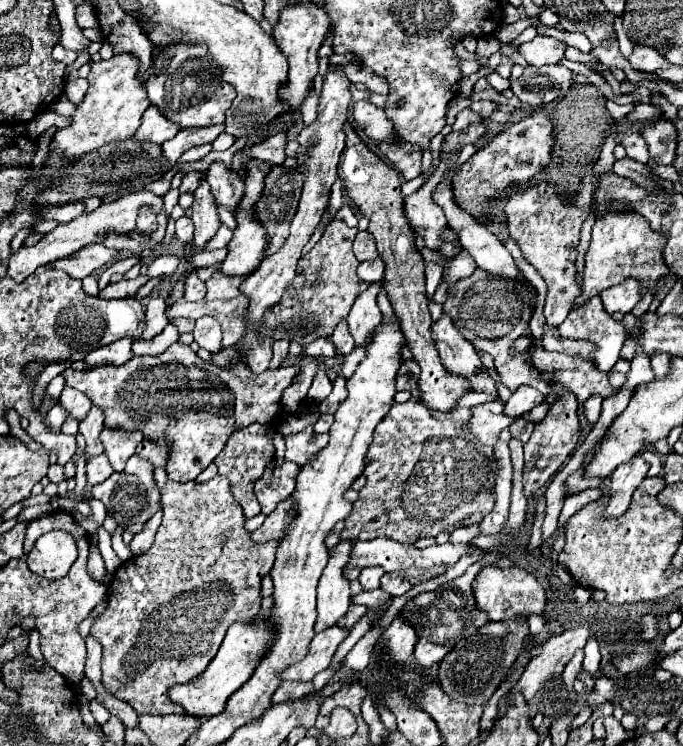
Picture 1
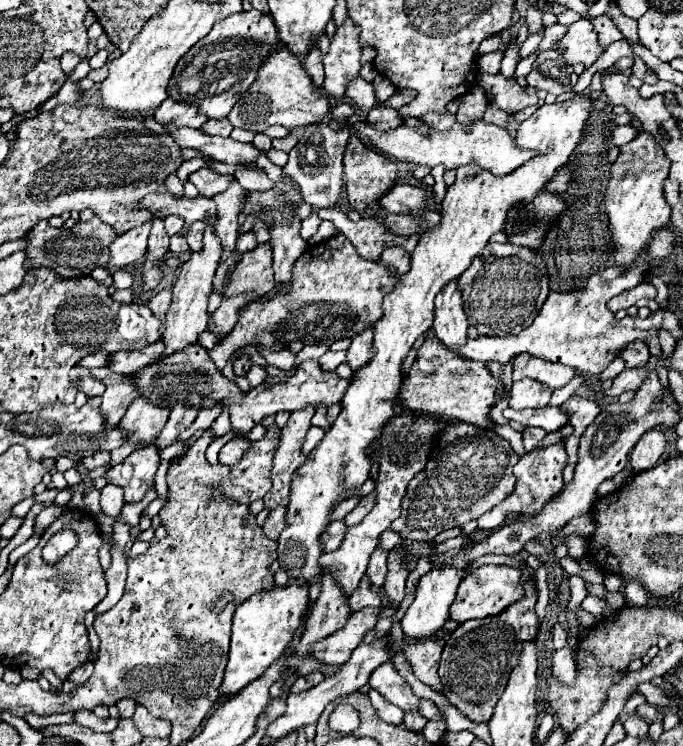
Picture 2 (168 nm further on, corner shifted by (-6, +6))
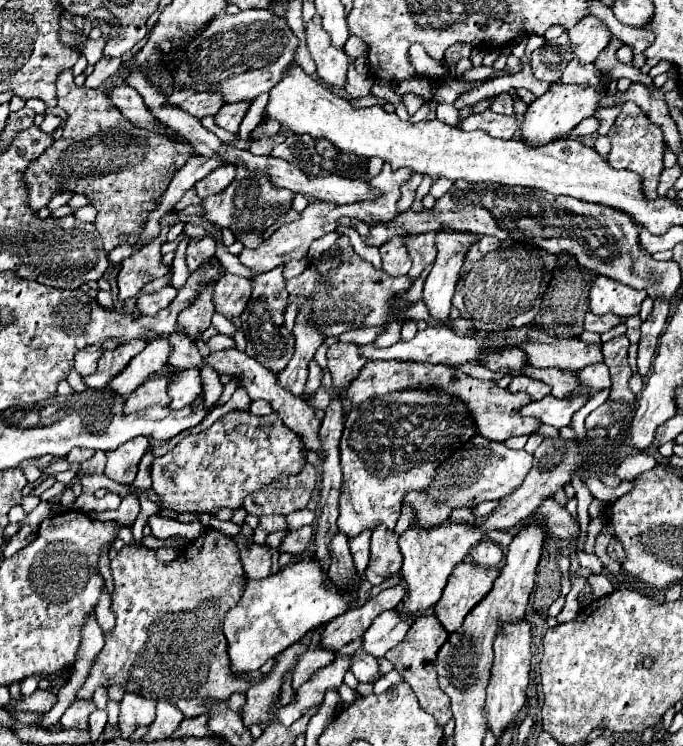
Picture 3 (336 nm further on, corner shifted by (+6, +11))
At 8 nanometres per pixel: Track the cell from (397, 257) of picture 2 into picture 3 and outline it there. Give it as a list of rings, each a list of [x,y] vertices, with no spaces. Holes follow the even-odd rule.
[[[392,238],[384,246],[380,246],[380,254],[382,254],[382,270],[388,272],[390,276],[404,276],[412,266],[408,250],[400,238]]]

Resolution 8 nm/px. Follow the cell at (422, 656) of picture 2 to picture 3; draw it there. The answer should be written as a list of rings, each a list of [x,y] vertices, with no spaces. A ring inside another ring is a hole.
[[[426,614],[414,622],[414,626],[408,630],[408,636],[396,648],[386,652],[386,658],[394,664],[394,670],[412,686],[414,694],[418,696],[420,708],[424,712],[432,714],[438,720],[438,724],[442,724],[442,726],[452,718],[452,710],[450,710],[448,696],[438,688],[438,674],[434,670],[434,662],[436,662],[436,654],[442,648],[446,638],[448,638],[448,632],[444,632],[444,628],[436,620],[436,616]]]

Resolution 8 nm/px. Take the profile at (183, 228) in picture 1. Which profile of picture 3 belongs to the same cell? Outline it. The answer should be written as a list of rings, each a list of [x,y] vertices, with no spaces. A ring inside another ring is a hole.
[[[206,236],[202,240],[190,240],[188,244],[188,250],[186,250],[186,264],[188,264],[188,270],[194,272],[198,266],[202,266],[204,262],[208,262],[210,258],[214,258],[214,248],[216,248],[216,242],[214,238]]]

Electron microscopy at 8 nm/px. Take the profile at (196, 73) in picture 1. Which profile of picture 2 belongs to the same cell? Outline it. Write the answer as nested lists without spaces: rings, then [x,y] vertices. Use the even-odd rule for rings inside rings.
[[[250,9],[226,17],[178,61],[168,83],[168,97],[178,103],[196,105],[198,113],[208,119],[228,117],[234,103],[256,79],[256,65],[264,61],[264,53],[268,53],[268,45],[272,45],[272,41],[280,39],[276,37],[276,25],[270,15]]]

